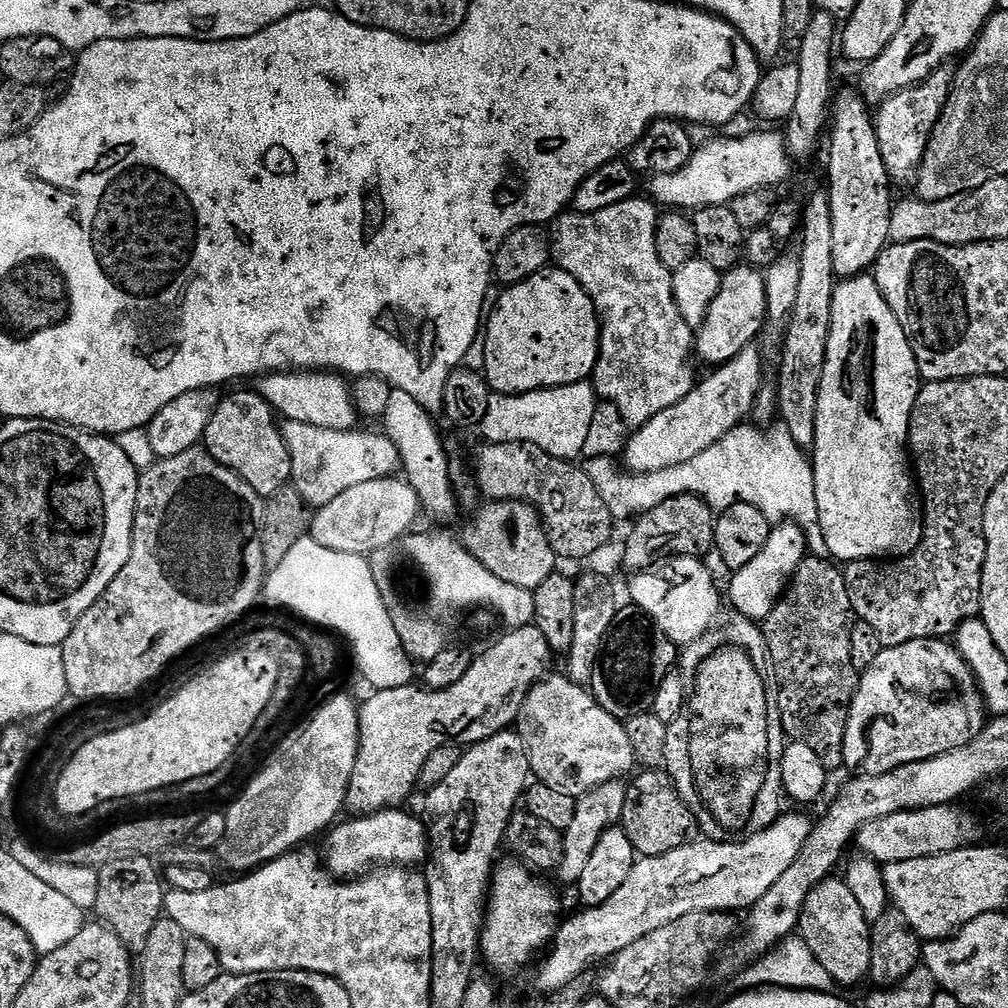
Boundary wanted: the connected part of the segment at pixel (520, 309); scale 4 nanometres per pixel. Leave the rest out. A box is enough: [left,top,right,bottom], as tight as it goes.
[482,266,600,396]

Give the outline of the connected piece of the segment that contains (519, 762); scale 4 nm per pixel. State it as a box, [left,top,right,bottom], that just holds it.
[447,730,529,858]

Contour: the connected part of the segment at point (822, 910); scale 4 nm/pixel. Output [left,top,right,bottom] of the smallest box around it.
[798,879,872,985]

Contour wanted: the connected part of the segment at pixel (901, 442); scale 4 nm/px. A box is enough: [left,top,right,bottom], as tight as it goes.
[810,274,924,562]

